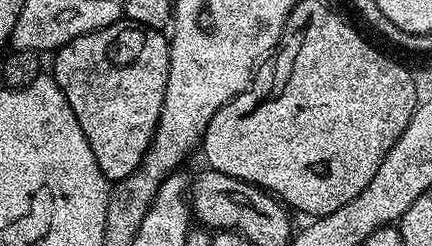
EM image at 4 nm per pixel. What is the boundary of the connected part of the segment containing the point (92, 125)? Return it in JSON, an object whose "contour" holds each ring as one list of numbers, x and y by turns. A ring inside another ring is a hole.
{"contour":[[117,23,102,31,75,37,55,50,53,57,56,58,52,61,50,75,58,87,62,87,62,95,66,95,66,103,70,103,74,119,78,119,78,127,82,127,82,135,86,135,90,151,94,151,94,159,98,159,98,167,102,167,102,175,106,175,110,183,126,180,148,154,148,144,152,141,166,95,170,71,168,43,169,38,159,29]]}

